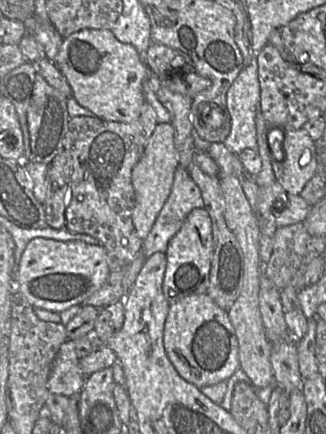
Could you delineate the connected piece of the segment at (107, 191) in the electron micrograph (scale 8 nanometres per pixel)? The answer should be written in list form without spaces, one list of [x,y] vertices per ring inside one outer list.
[[[147,103],[142,106],[138,119],[130,123],[106,121],[95,116],[74,116],[68,123],[63,152],[71,157],[72,176],[65,210],[65,229],[99,240],[108,254],[111,272],[129,265],[141,255],[143,240],[137,235],[132,221],[136,198],[131,175],[158,124],[155,110]]]

